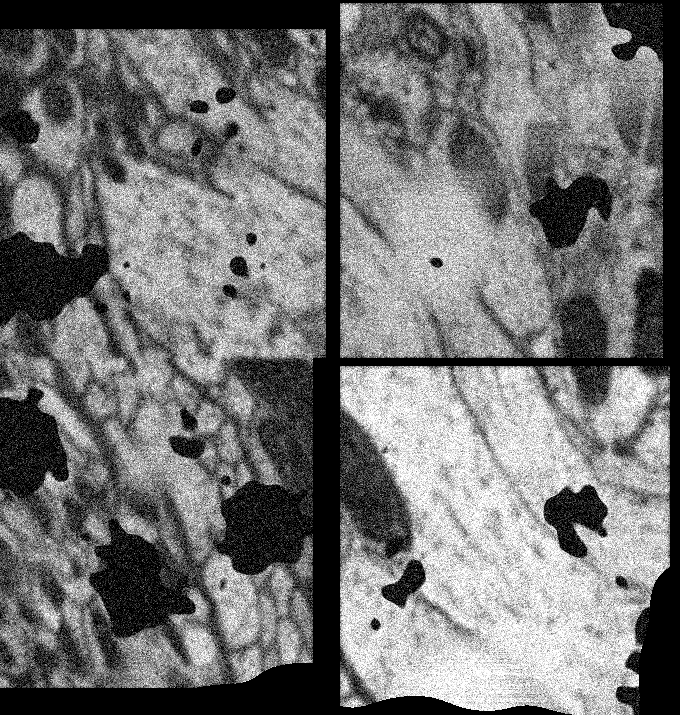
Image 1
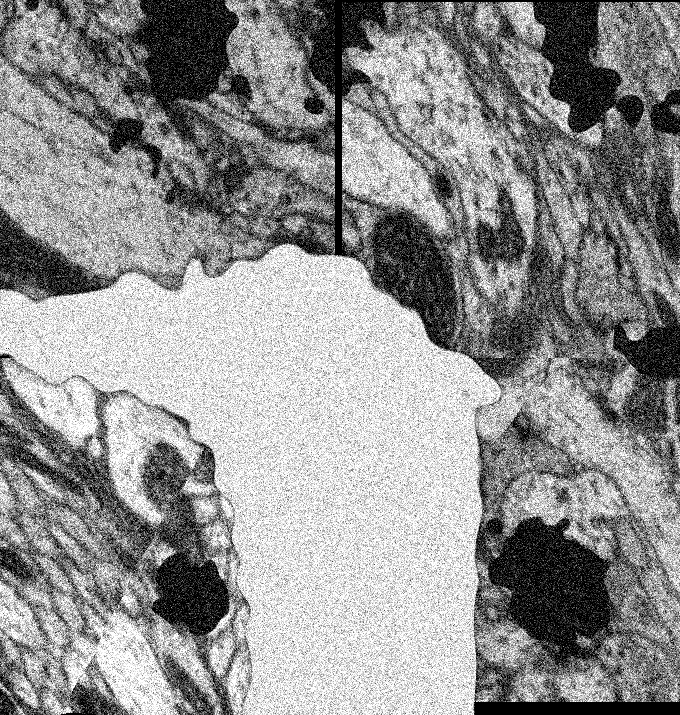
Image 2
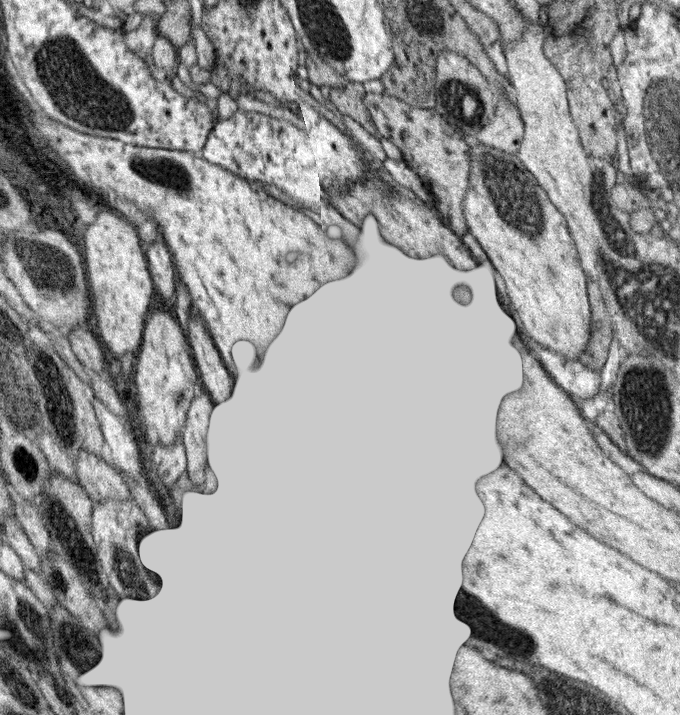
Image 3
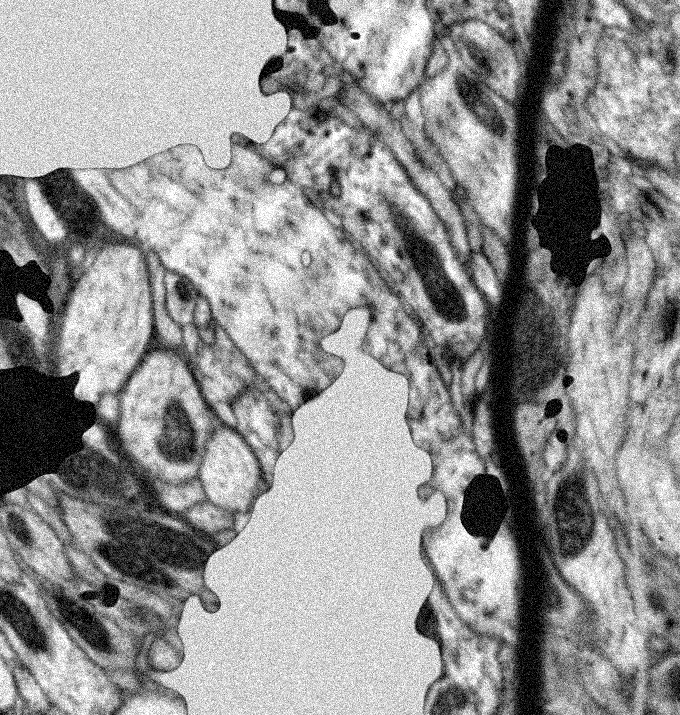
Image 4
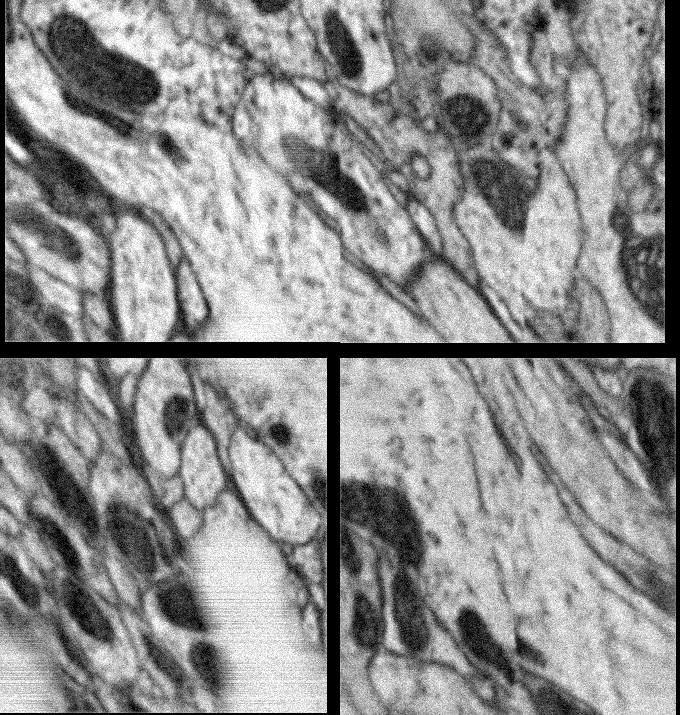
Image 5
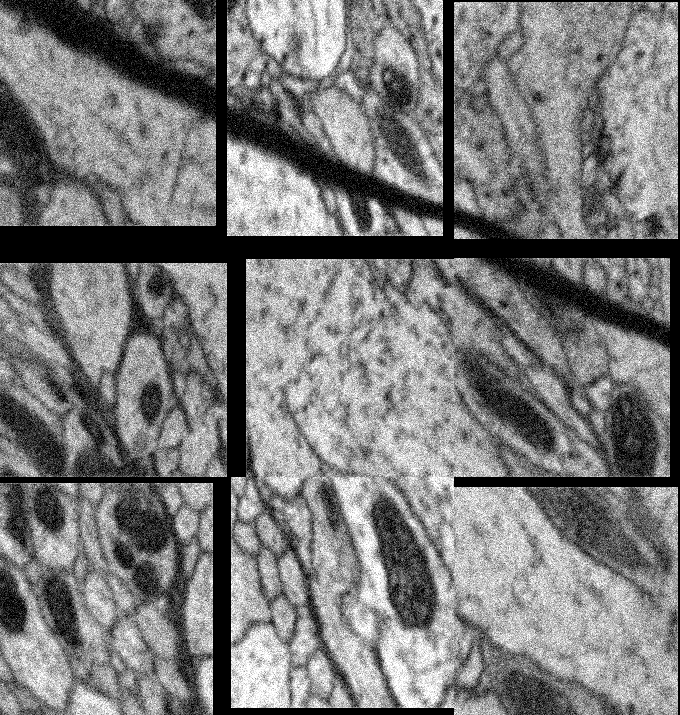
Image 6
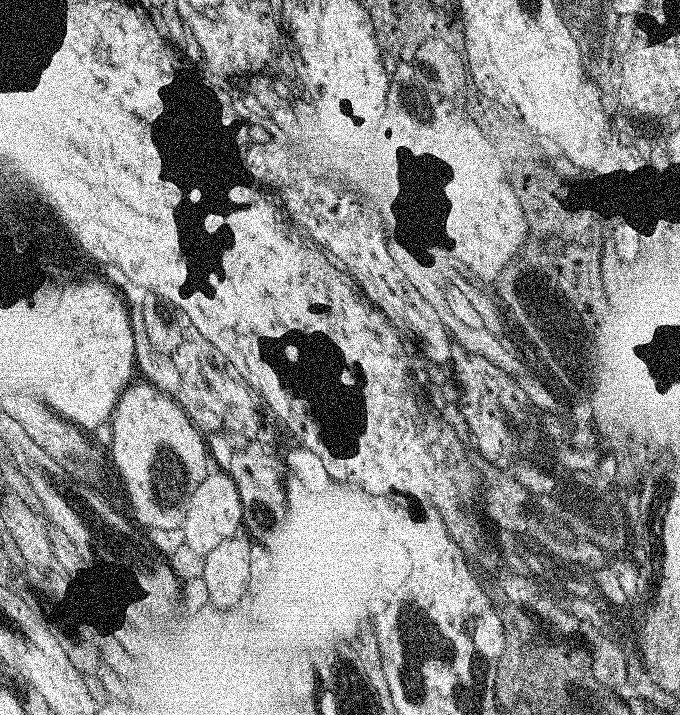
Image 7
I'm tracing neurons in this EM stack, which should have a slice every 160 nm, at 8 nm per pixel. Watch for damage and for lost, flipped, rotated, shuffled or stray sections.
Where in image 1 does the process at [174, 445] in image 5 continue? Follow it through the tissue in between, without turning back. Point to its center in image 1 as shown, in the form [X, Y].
[81, 342]

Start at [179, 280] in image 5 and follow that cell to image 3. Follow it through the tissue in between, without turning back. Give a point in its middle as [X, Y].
[160, 256]

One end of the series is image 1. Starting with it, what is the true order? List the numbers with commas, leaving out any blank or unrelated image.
1, 3, 5, 6, 4, 7, 2

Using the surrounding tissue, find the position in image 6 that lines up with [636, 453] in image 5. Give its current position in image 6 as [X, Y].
[617, 447]

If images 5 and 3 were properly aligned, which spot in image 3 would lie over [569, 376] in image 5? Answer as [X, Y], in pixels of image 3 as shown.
[545, 378]

